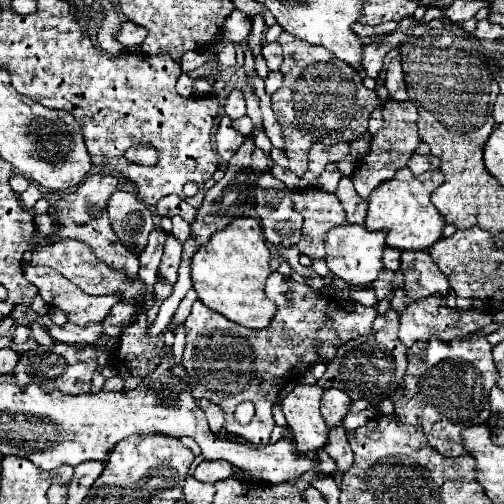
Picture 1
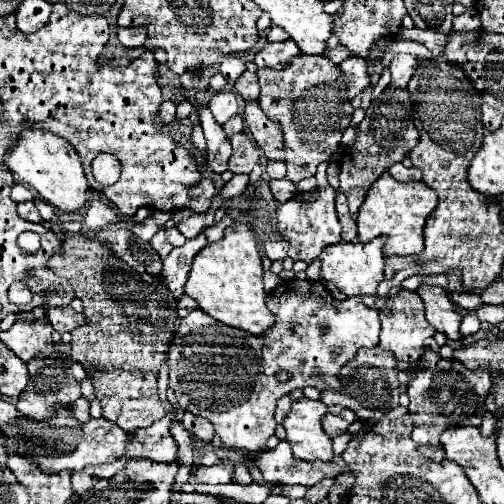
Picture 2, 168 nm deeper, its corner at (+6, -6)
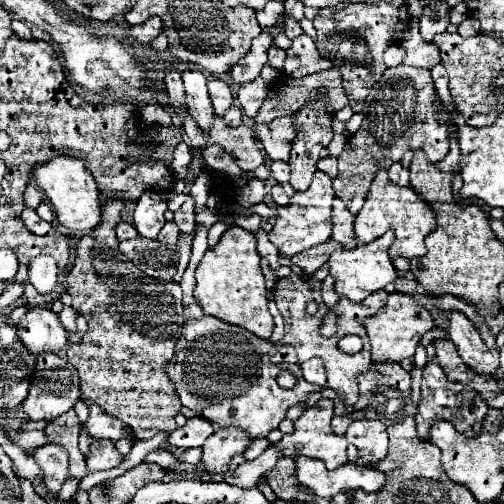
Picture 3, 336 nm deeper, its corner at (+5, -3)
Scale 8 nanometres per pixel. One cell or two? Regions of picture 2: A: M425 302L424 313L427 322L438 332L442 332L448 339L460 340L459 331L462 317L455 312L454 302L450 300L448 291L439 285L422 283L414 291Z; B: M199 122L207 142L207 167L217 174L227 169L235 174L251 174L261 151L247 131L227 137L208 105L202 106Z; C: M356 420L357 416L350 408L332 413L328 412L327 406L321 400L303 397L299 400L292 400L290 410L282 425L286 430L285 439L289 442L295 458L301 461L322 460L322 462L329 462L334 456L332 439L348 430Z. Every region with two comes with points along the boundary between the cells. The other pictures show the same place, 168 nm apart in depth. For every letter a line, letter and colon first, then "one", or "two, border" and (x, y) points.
A: one
B: two, border (229, 137), (231, 154), (227, 160), (228, 168)
C: two, border (327, 412), (320, 418), (320, 423), (324, 433), (331, 439)

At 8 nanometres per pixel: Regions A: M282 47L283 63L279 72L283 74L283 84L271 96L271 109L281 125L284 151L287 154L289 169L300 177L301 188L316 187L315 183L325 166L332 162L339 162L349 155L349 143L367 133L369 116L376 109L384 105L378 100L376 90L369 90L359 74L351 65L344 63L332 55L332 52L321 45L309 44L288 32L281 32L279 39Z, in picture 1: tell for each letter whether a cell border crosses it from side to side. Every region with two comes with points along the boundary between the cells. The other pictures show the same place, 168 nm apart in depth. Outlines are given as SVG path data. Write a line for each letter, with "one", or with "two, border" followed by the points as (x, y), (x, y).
A: two, border (348, 143), (342, 140), (327, 146), (316, 142), (308, 151), (307, 168), (301, 177)

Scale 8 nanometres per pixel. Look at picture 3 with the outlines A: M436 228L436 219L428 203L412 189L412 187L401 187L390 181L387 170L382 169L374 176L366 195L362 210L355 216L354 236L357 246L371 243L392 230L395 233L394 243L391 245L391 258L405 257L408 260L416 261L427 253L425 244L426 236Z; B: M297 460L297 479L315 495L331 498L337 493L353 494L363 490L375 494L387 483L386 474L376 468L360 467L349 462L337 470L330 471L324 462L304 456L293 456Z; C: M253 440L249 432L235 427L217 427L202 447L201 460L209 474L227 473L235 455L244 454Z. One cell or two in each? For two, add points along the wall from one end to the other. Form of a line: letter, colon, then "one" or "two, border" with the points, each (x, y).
A: one
B: one
C: one

